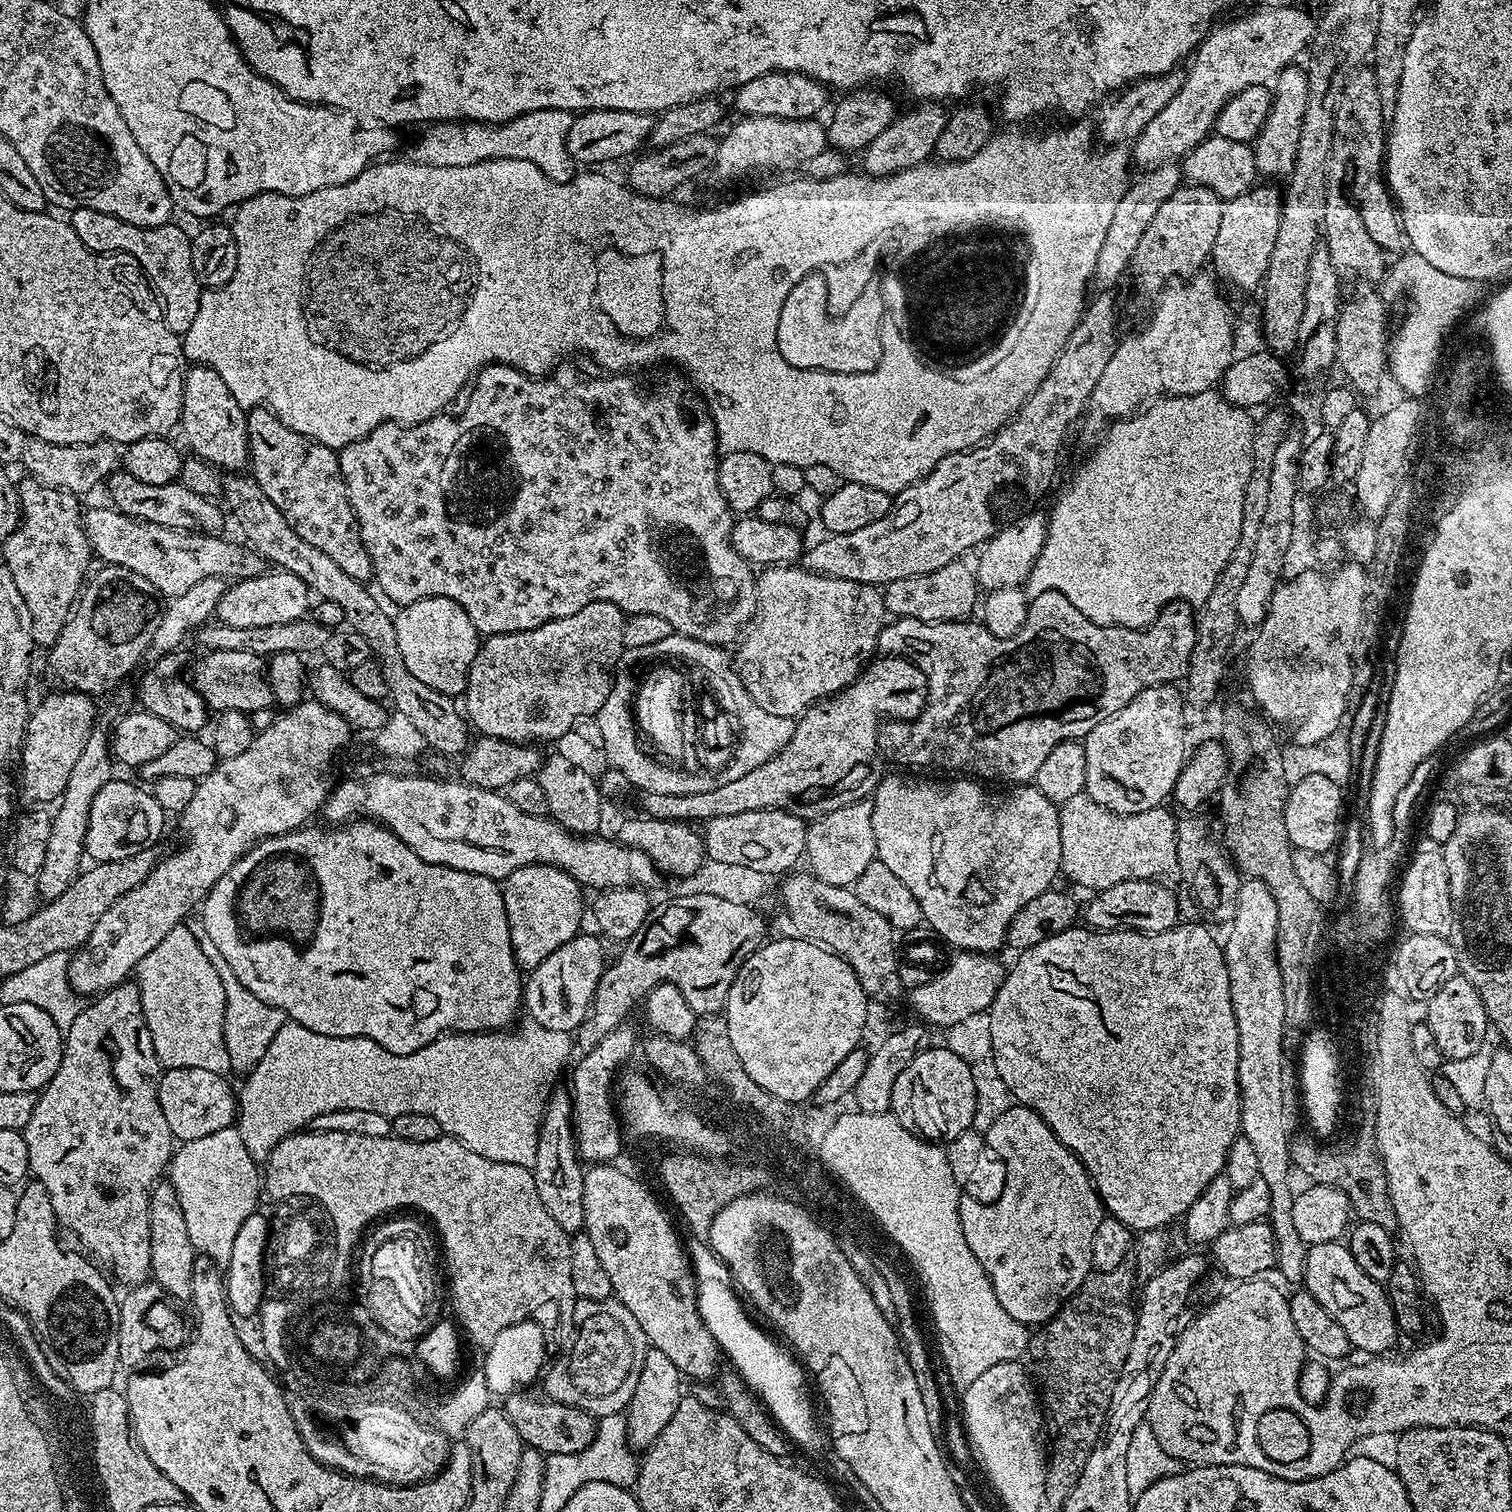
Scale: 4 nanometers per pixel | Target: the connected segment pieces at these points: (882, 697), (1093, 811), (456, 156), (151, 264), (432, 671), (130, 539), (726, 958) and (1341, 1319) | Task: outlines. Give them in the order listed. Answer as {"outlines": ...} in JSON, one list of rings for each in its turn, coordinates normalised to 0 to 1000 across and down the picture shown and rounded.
{"outlines":[[[[585,434],[577,436],[576,438],[572,441],[571,444],[567,447],[564,452],[552,458],[534,468],[532,471],[530,471],[526,477],[524,482],[524,489],[520,491],[520,493],[517,493],[517,496],[515,496],[507,503],[504,507],[501,507],[499,509],[496,509],[496,512],[491,512],[491,515],[485,515],[485,517],[479,517],[478,520],[472,520],[472,522],[464,522],[464,525],[433,525],[432,524],[427,524],[423,528],[425,539],[430,541],[438,541],[438,542],[452,542],[453,544],[468,544],[472,541],[481,541],[482,538],[493,538],[493,536],[507,536],[507,534],[514,534],[518,537],[522,537],[526,540],[530,540],[532,544],[538,544],[542,542],[542,540],[549,538],[552,536],[556,536],[557,534],[571,530],[572,528],[576,527],[579,524],[579,521],[582,519],[583,515],[583,510],[582,511],[582,505],[583,506],[583,501],[581,495],[579,494],[579,483],[581,483],[583,478],[582,471],[585,471],[587,476],[606,476],[610,472],[611,468],[614,466],[614,449],[610,446],[610,443],[607,443],[607,440],[604,440],[602,437],[596,434]]],[[[716,523],[700,532],[700,535],[702,552],[701,575],[713,587],[727,589],[739,586],[739,583],[767,582],[778,577],[778,540],[774,540],[772,534],[743,540],[731,536],[731,533],[726,533],[726,530],[724,530],[719,524]]],[[[353,73],[333,82],[318,82],[317,79],[309,81],[288,81],[281,84],[272,98],[273,108],[282,110],[313,110],[313,107],[341,104],[353,107],[361,118],[366,120],[377,120],[382,115],[382,108],[374,99],[374,89],[377,89],[379,75],[374,73]]],[[[48,138],[46,140],[46,147],[49,155],[54,159],[61,167],[83,167],[91,173],[91,176],[98,183],[101,192],[103,194],[106,204],[108,204],[108,212],[112,218],[120,221],[126,218],[128,210],[131,208],[131,200],[134,188],[128,181],[127,173],[127,160],[125,154],[122,154],[116,149],[112,147],[107,149],[95,151],[86,149],[86,147],[81,147],[81,144],[75,144],[73,142],[67,142],[59,138]]],[[[279,396],[273,399],[267,400],[261,409],[263,428],[266,430],[269,443],[271,443],[274,448],[282,451],[282,454],[287,454],[287,456],[296,460],[304,461],[310,453],[310,444],[319,425],[308,403],[298,396]]],[[[73,335],[61,336],[59,339],[58,337],[55,343],[56,350],[64,371],[83,374],[83,377],[94,380],[94,382],[97,382],[97,385],[99,385],[108,396],[123,393],[123,390],[126,390],[126,388],[131,388],[134,382],[146,381],[149,385],[155,385],[165,384],[176,378],[176,371],[169,362],[147,357],[146,353],[133,353],[104,348],[102,345],[81,340]]],[[[458,590],[456,593],[444,593],[442,595],[432,597],[427,604],[427,610],[415,622],[412,622],[410,633],[400,640],[398,647],[393,655],[392,667],[380,683],[380,690],[384,696],[393,694],[403,681],[411,679],[413,675],[418,669],[421,663],[426,663],[434,652],[438,650],[444,650],[451,656],[456,668],[461,673],[473,673],[474,669],[479,666],[483,657],[484,647],[487,646],[492,634],[503,626],[505,619],[505,608],[499,603],[500,601],[481,592],[473,593],[471,590]]],[[[891,822],[868,823],[866,825],[864,837],[862,838],[862,851],[890,880],[890,885],[893,885],[895,892],[900,892],[902,894],[915,896],[923,889],[925,879],[923,870],[918,860],[918,855],[913,847],[906,845],[898,835],[896,835],[896,829],[892,826]]]]}

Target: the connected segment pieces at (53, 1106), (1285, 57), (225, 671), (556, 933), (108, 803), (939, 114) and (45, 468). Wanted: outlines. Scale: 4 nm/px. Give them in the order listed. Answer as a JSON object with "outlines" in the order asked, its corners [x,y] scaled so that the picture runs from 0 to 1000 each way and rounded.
{"outlines":[[[[83,649],[75,652],[71,656],[66,657],[60,663],[56,663],[52,673],[49,673],[49,676],[42,683],[42,687],[41,702],[38,705],[36,713],[33,713],[33,716],[30,717],[24,724],[22,737],[20,737],[20,741],[15,747],[20,763],[19,774],[23,780],[28,782],[28,784],[30,784],[30,790],[33,790],[33,798],[36,798],[38,808],[42,812],[43,810],[53,819],[54,824],[52,823],[52,825],[64,837],[68,837],[75,845],[77,843],[82,849],[82,851],[95,849],[101,843],[99,837],[99,790],[102,784],[106,782],[108,778],[106,777],[108,775],[109,777],[110,773],[113,771],[115,764],[115,752],[112,744],[110,743],[110,739],[107,737],[107,731],[104,729],[104,718],[107,707],[102,697],[102,687],[97,679],[97,673],[93,665],[93,654],[90,653],[89,650]]],[[[833,4],[831,5],[831,8],[828,8],[826,11],[821,11],[813,16],[808,17],[808,19],[802,18],[796,24],[785,43],[786,48],[782,48],[783,54],[779,62],[776,62],[776,65],[774,65],[774,67],[771,67],[771,70],[769,70],[769,73],[766,73],[766,75],[761,78],[761,81],[758,81],[758,86],[755,86],[755,89],[752,90],[748,96],[747,103],[751,109],[752,108],[757,111],[756,112],[764,112],[769,108],[780,106],[786,101],[789,101],[804,85],[804,76],[810,72],[811,67],[813,67],[813,65],[816,65],[816,62],[827,57],[841,56],[844,50],[853,44],[856,40],[854,39],[860,34],[862,35],[867,30],[868,23],[870,22],[870,13],[866,9],[862,8],[862,5],[837,5]]],[[[160,430],[138,431],[135,435],[136,437],[130,440],[126,450],[141,472],[157,470],[170,472],[174,468],[181,468],[180,454],[177,451],[176,439],[173,435]]],[[[365,571],[345,573],[333,583],[332,589],[337,612],[337,626],[340,628],[342,640],[354,640],[356,636],[364,634],[369,626],[377,623],[384,616],[384,608],[388,606],[387,591],[385,585],[371,574]]],[[[75,515],[62,525],[60,533],[60,541],[57,546],[56,562],[61,570],[73,570],[75,567],[83,567],[97,561],[104,560],[108,550],[110,538],[100,523],[95,524],[93,519],[84,519]]],[[[608,67],[601,74],[596,73],[592,79],[575,94],[570,101],[571,113],[577,118],[590,116],[597,112],[603,112],[612,108],[618,101],[620,89],[623,89],[623,83],[627,80],[626,71],[622,67]]],[[[19,288],[15,295],[13,306],[19,315],[26,317],[34,323],[40,323],[42,325],[54,327],[69,319],[78,310],[78,296],[73,291],[65,291],[62,294],[36,294],[24,288]]]]}

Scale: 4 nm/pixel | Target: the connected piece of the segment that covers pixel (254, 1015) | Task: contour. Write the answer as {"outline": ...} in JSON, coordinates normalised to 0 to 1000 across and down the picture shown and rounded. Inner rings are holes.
{"outline":[[[140,630],[142,642],[144,642],[144,647],[147,647],[147,655],[149,655],[149,671],[148,671],[147,686],[149,687],[149,694],[152,698],[153,709],[159,712],[164,711],[168,705],[173,701],[176,694],[181,689],[184,681],[189,676],[188,671],[181,665],[173,663],[173,660],[165,657],[160,649],[157,649],[155,642],[152,642],[152,636],[147,634],[147,631]]]}

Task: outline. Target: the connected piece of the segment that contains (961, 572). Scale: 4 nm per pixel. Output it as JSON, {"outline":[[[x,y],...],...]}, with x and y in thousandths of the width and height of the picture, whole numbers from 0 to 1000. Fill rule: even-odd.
{"outline":[[[638,372],[626,373],[623,377],[615,377],[615,380],[607,380],[604,382],[594,382],[584,387],[583,391],[585,405],[593,409],[604,409],[610,413],[640,410],[647,402],[646,379]]]}

